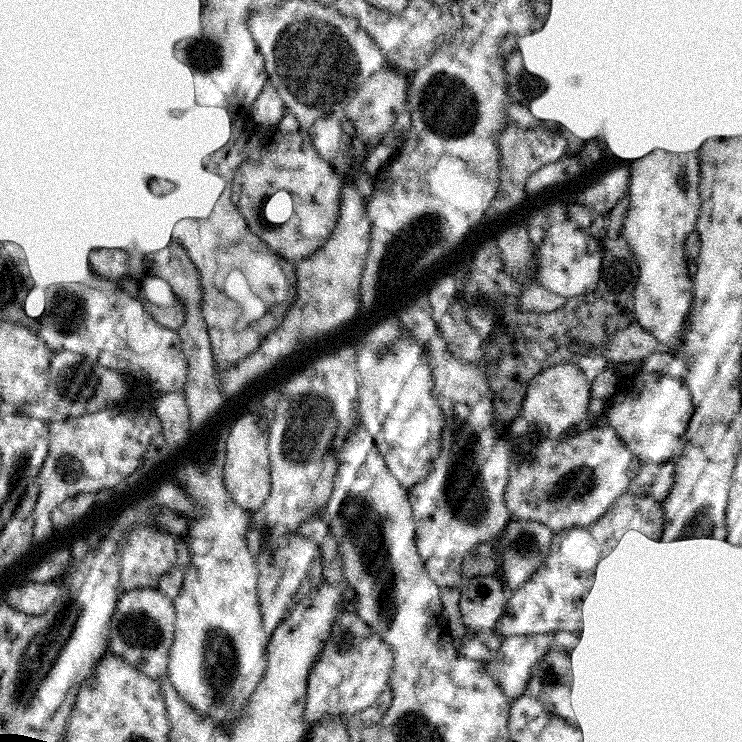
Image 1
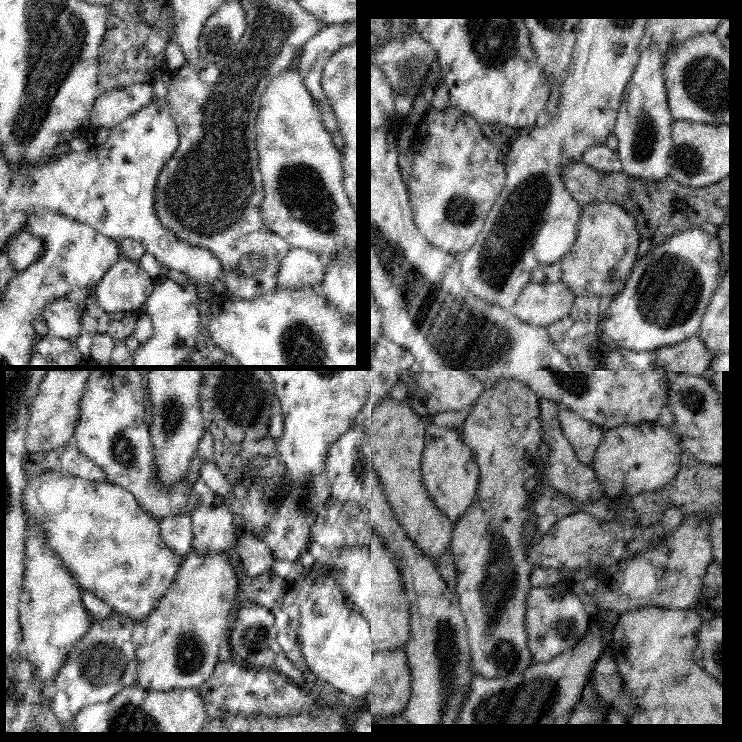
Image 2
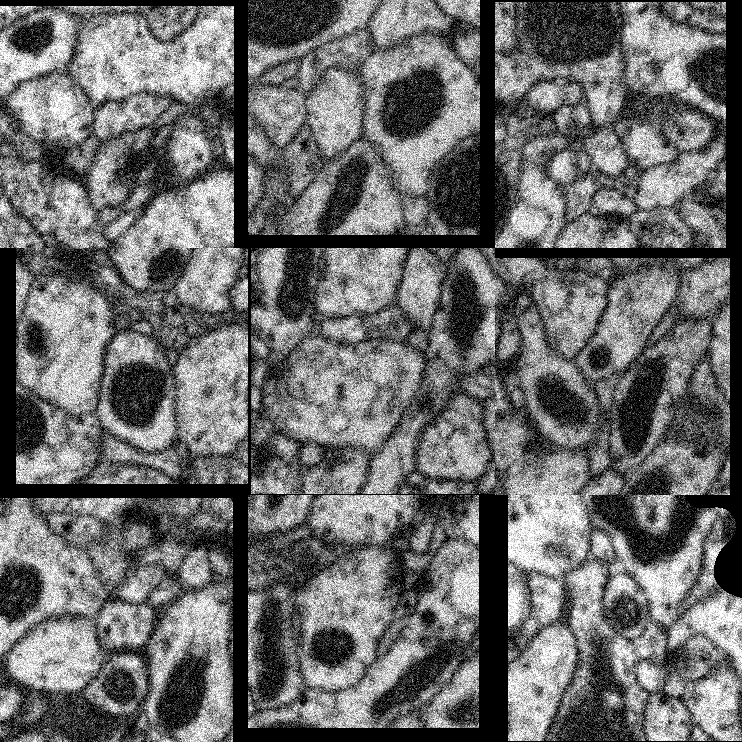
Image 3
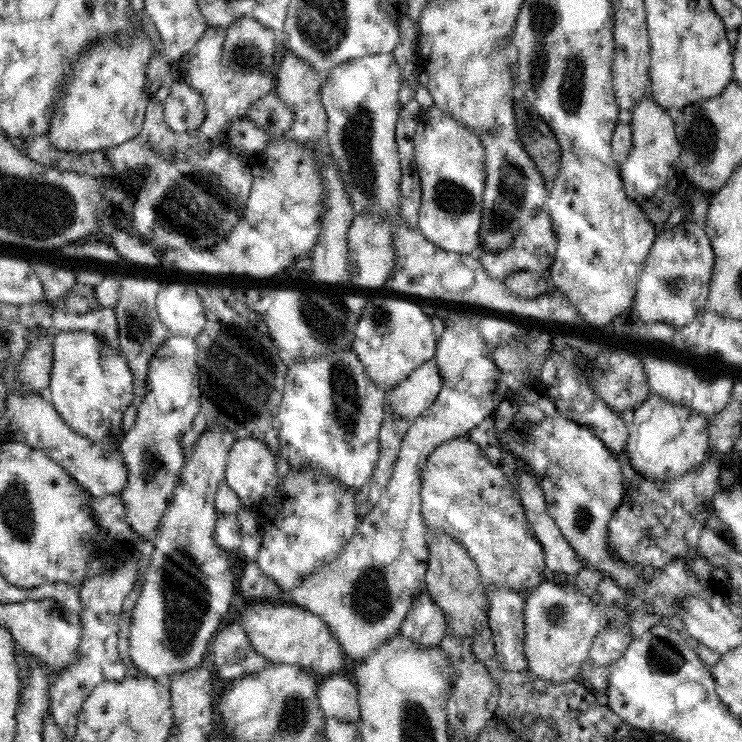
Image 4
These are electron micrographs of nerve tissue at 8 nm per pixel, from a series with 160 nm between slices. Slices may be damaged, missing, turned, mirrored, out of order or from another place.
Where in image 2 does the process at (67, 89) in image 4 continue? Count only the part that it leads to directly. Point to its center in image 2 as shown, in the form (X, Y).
(111, 108)

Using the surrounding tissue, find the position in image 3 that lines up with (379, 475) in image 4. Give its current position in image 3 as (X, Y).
(306, 217)

